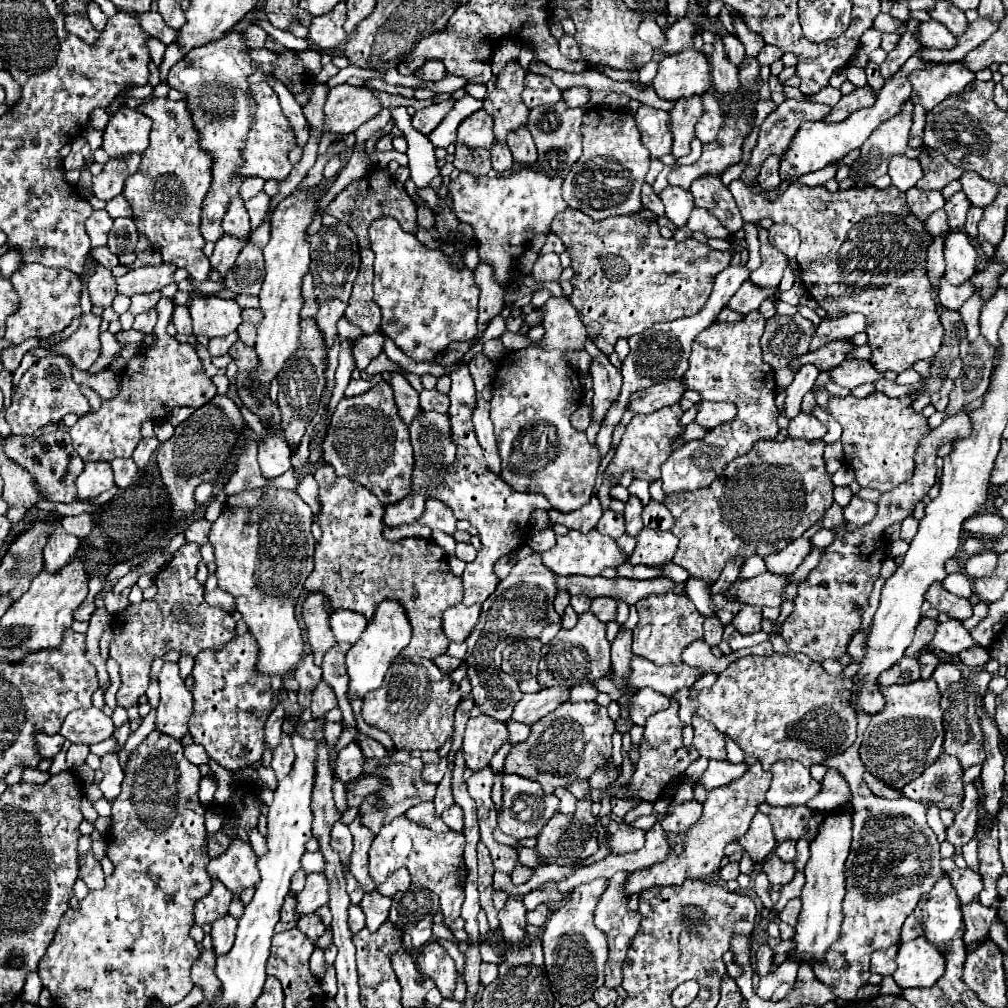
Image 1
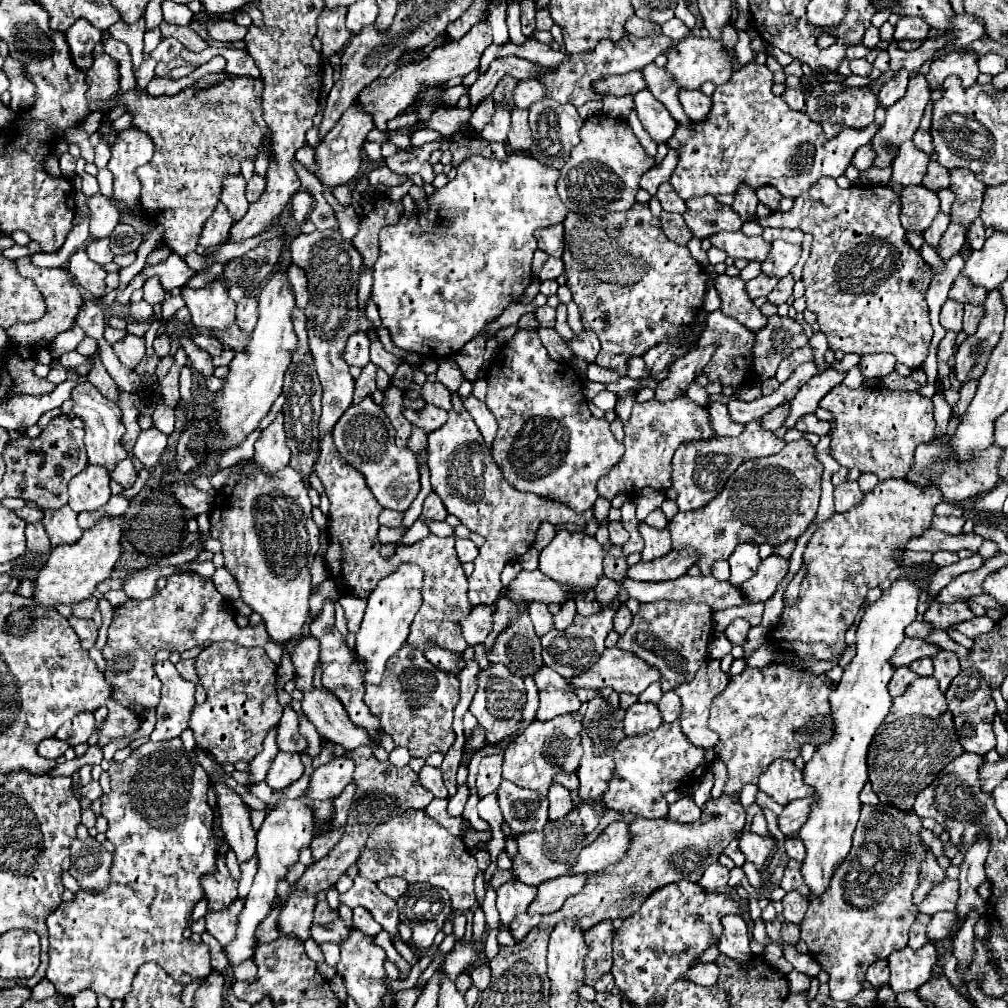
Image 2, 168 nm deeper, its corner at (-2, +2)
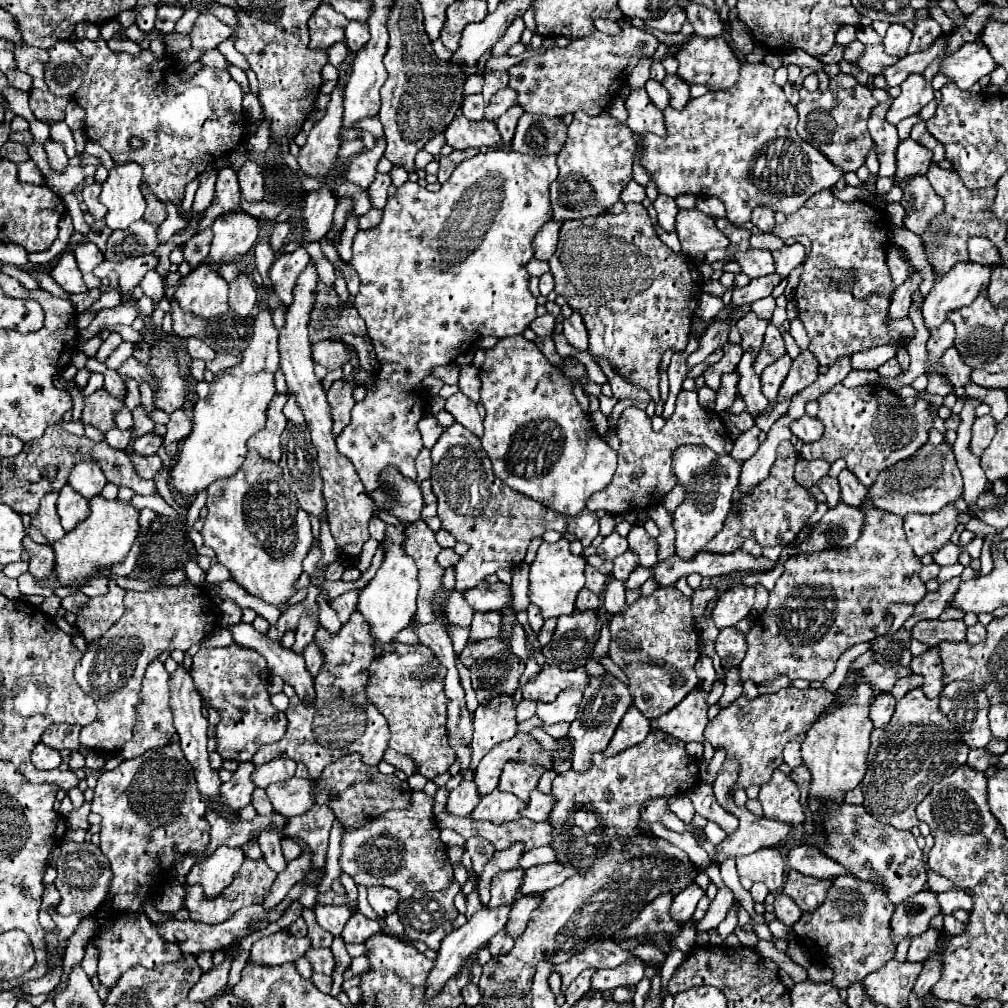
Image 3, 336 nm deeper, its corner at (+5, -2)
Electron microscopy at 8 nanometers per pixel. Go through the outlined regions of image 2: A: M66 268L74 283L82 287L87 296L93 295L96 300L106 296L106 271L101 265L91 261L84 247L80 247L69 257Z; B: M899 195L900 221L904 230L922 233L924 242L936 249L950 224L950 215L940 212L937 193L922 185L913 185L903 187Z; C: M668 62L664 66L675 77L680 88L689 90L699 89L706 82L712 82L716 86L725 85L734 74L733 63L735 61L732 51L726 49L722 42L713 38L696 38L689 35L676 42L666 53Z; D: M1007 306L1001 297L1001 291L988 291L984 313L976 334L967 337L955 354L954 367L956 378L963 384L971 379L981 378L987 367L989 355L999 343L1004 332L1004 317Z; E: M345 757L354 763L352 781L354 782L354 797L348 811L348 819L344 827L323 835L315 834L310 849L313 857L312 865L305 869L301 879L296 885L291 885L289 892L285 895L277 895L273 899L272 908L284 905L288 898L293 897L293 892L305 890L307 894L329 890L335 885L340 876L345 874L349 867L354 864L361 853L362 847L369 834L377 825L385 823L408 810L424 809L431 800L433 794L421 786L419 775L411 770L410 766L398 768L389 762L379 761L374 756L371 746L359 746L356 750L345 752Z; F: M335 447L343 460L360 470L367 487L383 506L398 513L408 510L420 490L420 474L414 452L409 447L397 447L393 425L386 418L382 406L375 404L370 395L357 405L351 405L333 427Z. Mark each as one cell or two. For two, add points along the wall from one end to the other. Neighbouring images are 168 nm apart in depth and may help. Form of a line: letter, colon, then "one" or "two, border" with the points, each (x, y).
A: one
B: two, border (939, 212), (930, 223), (922, 233)
C: one
D: one
E: two, border (344, 827), (340, 837), (331, 849), (321, 859), (313, 863)
F: one

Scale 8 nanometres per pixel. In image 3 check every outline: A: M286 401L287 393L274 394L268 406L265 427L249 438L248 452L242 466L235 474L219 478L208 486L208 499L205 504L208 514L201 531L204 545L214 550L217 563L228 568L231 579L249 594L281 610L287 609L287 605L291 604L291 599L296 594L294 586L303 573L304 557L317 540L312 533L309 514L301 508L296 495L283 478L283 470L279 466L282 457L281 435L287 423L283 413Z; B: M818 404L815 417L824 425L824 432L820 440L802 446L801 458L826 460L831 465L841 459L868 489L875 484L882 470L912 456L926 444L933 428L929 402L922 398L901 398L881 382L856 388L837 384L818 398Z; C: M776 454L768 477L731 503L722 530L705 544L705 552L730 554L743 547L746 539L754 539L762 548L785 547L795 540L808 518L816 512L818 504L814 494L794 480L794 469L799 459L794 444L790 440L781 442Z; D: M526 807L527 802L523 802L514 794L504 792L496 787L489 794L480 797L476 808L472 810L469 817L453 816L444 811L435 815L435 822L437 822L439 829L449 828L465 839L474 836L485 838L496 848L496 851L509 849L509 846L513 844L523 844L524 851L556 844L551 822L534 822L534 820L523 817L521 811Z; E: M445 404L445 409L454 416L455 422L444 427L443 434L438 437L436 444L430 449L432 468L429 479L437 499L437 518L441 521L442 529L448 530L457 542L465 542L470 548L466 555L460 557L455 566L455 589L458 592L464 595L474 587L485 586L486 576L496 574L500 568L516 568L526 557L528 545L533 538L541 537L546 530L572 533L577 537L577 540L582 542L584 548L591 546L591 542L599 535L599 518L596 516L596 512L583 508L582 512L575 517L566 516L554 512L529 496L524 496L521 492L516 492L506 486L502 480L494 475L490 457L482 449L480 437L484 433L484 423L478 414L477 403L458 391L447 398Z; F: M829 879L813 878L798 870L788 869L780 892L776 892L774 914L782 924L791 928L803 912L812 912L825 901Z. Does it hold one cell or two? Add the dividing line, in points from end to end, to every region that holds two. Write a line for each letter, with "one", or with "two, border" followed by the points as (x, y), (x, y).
A: two, border (248, 451), (257, 451), (264, 458), (278, 463)
B: one
C: one
D: two, border (469, 816), (474, 819), (486, 819), (496, 823), (504, 823), (523, 817)
E: two, border (455, 422), (458, 421), (479, 437)
F: two, border (780, 892), (785, 893), (803, 911)

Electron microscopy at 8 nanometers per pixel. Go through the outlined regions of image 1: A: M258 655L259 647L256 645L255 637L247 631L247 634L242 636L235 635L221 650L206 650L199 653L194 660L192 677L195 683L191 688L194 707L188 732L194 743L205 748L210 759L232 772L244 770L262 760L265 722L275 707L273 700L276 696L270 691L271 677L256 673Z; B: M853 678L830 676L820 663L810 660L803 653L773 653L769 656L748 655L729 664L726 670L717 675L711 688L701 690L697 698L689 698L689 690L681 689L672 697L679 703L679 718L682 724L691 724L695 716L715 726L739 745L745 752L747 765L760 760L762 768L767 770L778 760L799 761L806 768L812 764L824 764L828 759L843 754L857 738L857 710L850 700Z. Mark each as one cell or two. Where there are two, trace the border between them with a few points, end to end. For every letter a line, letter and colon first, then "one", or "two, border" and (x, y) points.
A: one
B: one

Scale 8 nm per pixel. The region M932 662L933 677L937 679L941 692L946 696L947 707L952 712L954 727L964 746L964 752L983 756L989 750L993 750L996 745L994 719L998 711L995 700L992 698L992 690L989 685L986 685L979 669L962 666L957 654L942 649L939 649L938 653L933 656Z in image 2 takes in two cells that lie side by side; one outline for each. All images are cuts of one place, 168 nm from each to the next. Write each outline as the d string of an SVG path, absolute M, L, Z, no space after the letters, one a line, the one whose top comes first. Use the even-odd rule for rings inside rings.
M939 649L938 653L933 656L932 662L934 666L933 677L937 679L939 688L944 693L953 678L963 669L962 663L957 658L957 654L942 649Z
M963 666L963 669L953 678L949 688L944 692L947 707L952 712L954 727L960 738L964 752L985 755L993 750L996 745L994 733L994 719L998 715L995 700L992 698L992 690L983 679L979 669Z

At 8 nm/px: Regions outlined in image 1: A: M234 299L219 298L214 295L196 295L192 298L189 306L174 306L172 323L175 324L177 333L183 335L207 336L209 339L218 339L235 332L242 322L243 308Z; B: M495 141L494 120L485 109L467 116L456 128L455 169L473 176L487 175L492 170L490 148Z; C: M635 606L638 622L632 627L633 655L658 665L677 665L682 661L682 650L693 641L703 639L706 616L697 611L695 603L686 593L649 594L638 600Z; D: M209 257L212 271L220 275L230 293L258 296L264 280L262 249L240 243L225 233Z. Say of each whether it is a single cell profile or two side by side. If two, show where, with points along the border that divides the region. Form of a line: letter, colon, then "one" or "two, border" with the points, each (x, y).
A: two, border (188, 306), (191, 320), (192, 333)
B: two, border (456, 143), (460, 142), (471, 149), (481, 147), (489, 151)
C: one
D: two, border (245, 244), (236, 255), (234, 264), (223, 280)

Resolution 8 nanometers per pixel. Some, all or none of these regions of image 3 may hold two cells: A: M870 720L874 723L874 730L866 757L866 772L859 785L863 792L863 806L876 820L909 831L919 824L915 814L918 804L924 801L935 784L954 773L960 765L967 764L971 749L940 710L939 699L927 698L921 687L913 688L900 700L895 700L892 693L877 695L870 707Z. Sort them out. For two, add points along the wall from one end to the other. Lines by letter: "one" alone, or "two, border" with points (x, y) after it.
A: two, border (897, 700), (892, 717), (888, 723), (883, 727), (876, 727), (874, 729)

